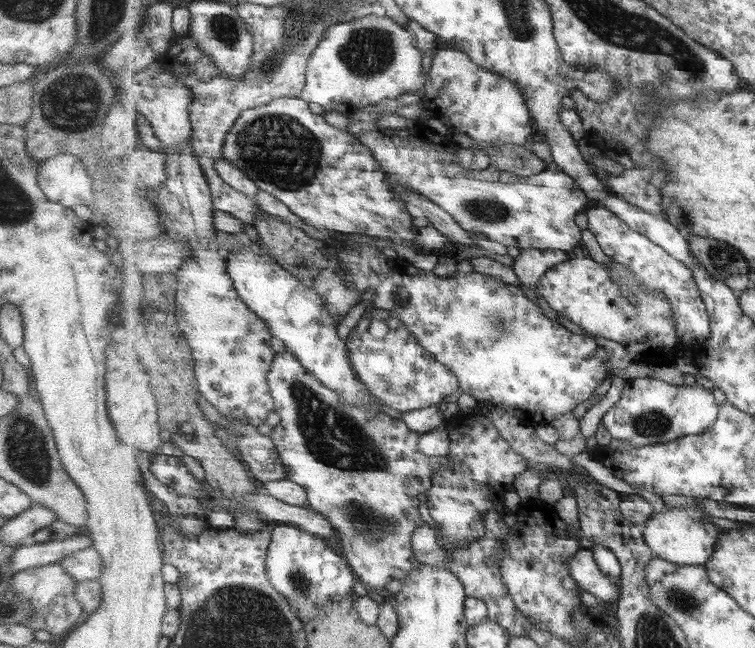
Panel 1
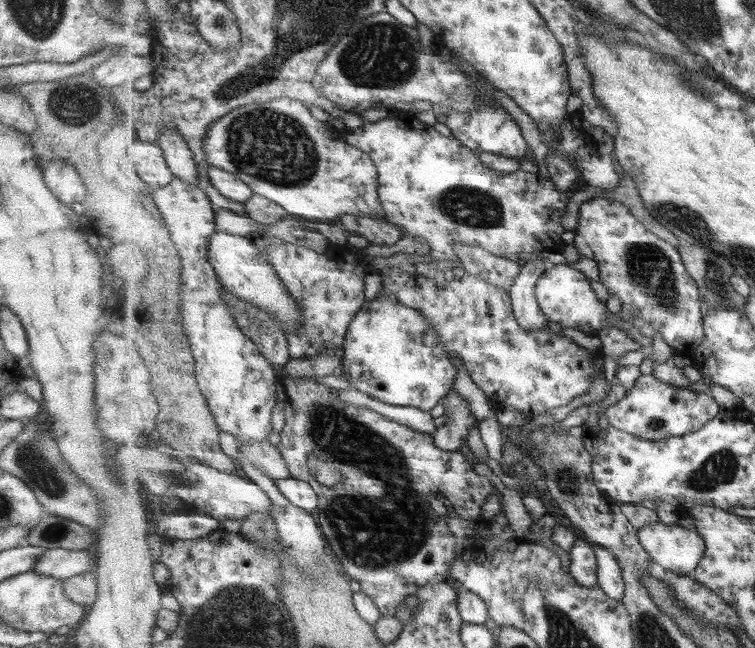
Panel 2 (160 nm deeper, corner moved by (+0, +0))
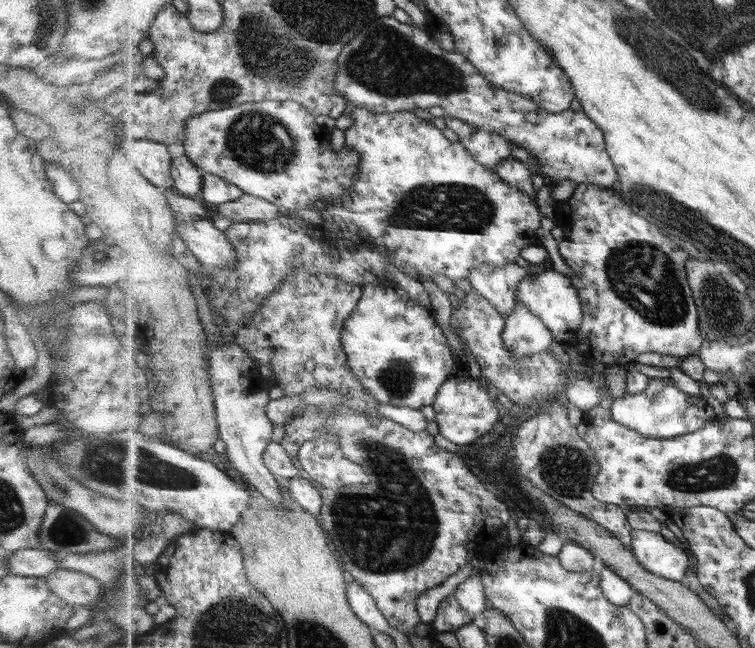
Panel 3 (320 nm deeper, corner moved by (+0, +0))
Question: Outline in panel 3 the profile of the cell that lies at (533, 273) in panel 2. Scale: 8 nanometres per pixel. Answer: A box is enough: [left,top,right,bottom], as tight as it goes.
[502,304,556,358]

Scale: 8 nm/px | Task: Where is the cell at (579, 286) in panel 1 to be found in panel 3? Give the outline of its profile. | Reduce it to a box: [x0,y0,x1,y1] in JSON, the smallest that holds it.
[516,270,583,343]

